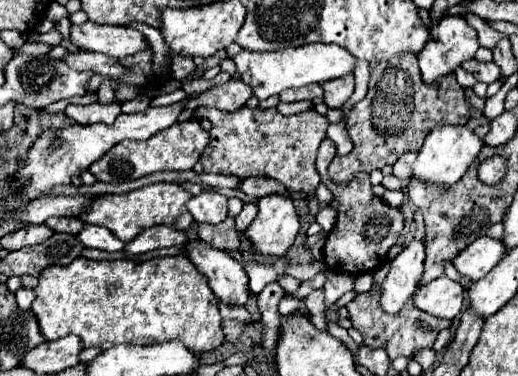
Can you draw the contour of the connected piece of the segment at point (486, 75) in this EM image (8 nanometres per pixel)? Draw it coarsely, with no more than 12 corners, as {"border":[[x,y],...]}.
{"border":[[476,59],[462,63],[478,81],[492,83],[500,79],[496,63]]}

